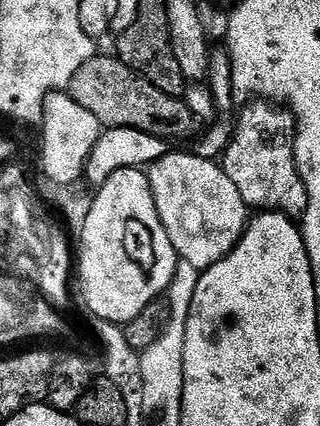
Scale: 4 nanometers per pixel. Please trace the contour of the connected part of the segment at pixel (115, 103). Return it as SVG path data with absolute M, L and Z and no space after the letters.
M97 54L92 60L85 62L85 66L81 66L77 74L73 74L69 95L78 104L85 106L85 110L89 110L89 114L93 114L93 118L97 118L104 129L135 127L170 142L196 135L195 116L186 104L186 99L165 94L165 90L157 90L153 82L133 72L115 54Z

